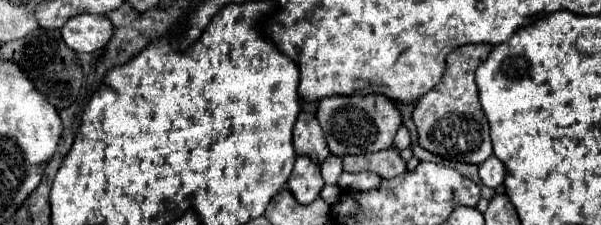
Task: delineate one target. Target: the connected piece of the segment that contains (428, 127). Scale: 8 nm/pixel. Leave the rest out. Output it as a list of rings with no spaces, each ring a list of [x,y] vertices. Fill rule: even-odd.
[[[480,43],[480,45],[464,45],[452,51],[446,59],[446,73],[442,75],[442,79],[416,101],[412,119],[418,127],[420,145],[430,153],[440,155],[444,159],[476,165],[484,163],[492,155],[488,119],[482,111],[474,83],[474,71],[488,57],[490,49],[492,45]]]

